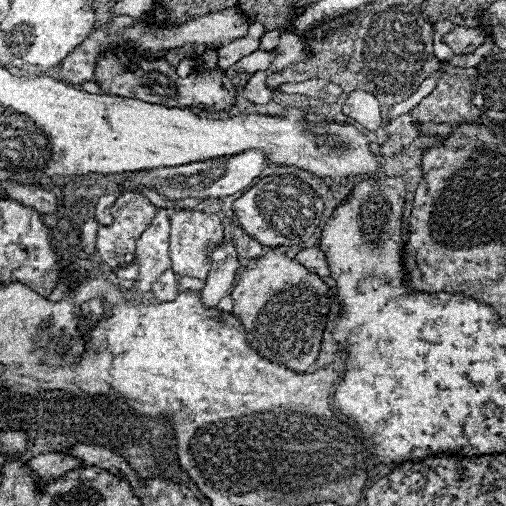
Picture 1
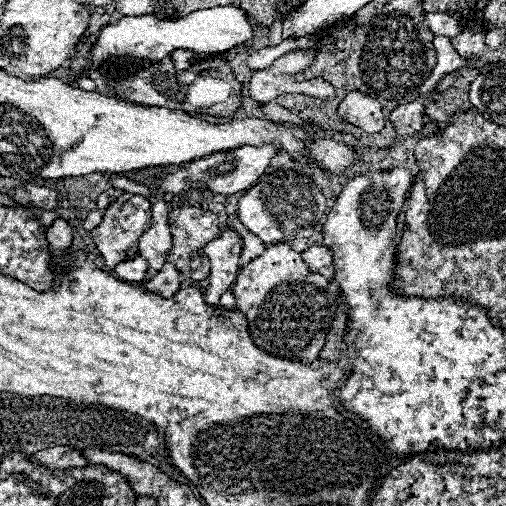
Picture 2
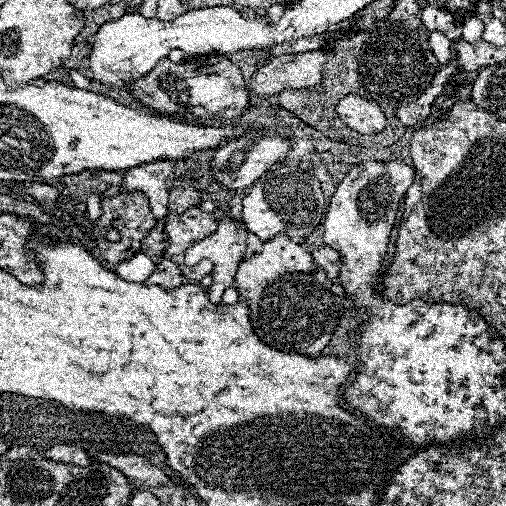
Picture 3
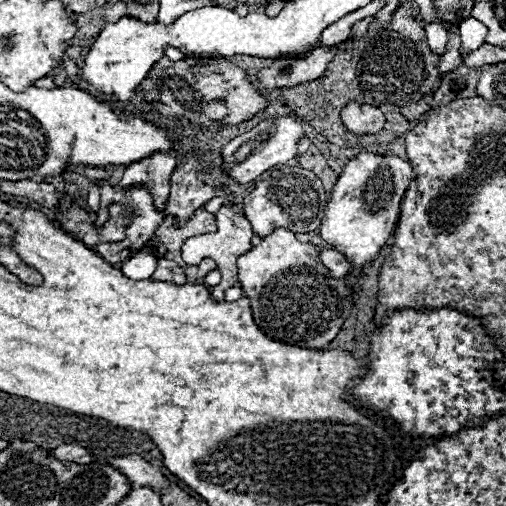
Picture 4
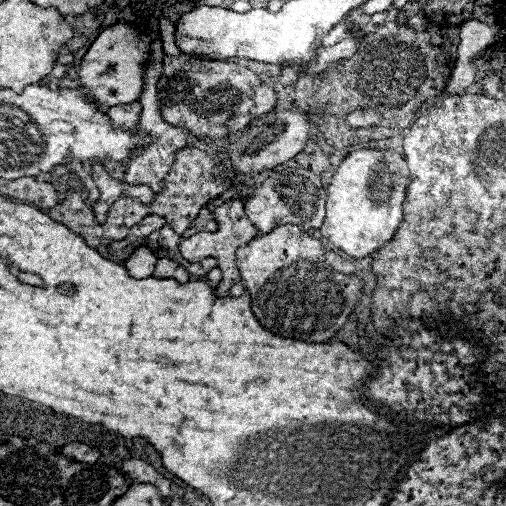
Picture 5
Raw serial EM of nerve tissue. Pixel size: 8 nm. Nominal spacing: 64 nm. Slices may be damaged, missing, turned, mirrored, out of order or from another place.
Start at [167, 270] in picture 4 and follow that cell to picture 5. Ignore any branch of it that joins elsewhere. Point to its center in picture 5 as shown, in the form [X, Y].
[166, 268]

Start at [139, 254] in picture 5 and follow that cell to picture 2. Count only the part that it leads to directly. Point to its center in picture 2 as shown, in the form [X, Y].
[135, 271]

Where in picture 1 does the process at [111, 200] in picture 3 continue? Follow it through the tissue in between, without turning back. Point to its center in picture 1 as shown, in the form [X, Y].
[132, 215]

